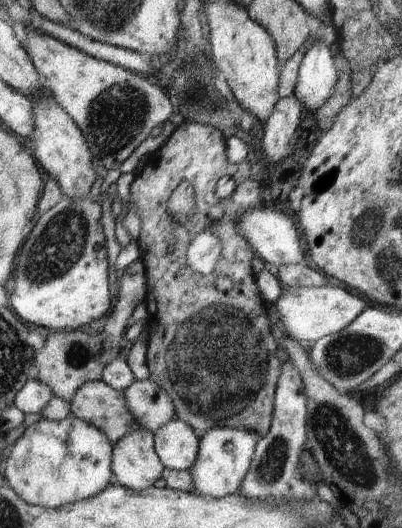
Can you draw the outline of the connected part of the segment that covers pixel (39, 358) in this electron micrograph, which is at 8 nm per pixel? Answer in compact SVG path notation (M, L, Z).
M138 259L120 273L120 296L112 314L108 315L104 332L88 335L84 331L58 331L46 337L44 347L36 351L34 362L38 369L37 381L48 385L55 396L70 402L77 390L86 383L101 381L104 369L118 358L121 340L132 321L133 310L145 300L147 282L142 261Z

